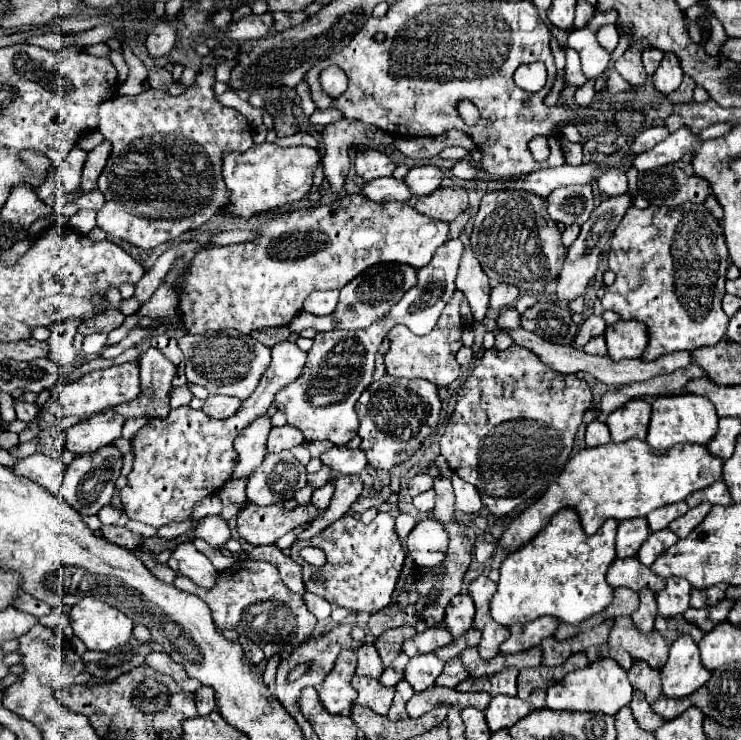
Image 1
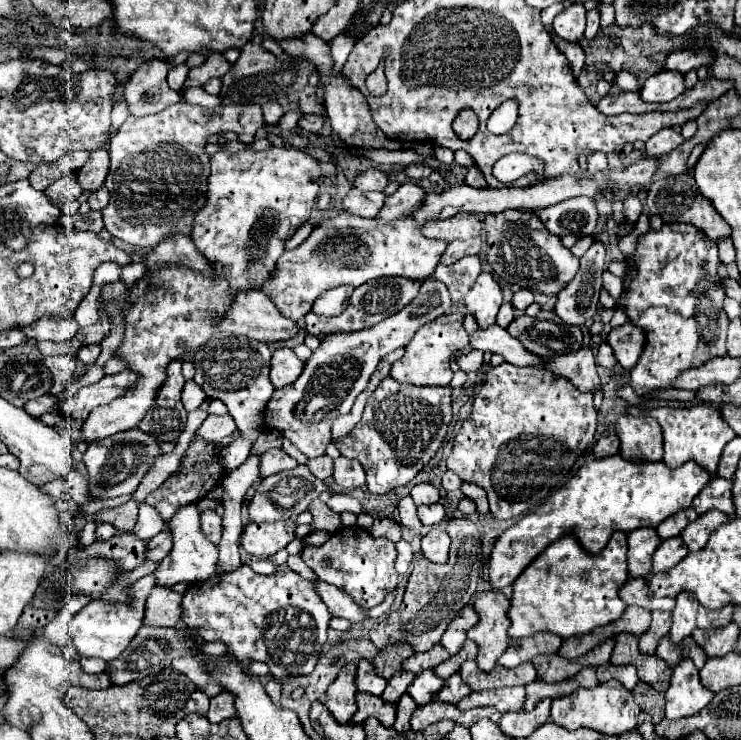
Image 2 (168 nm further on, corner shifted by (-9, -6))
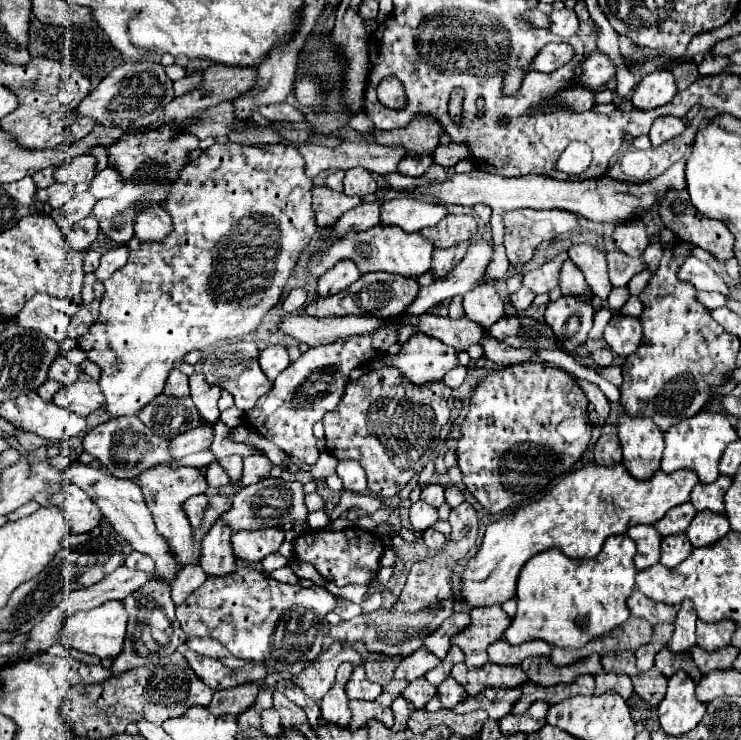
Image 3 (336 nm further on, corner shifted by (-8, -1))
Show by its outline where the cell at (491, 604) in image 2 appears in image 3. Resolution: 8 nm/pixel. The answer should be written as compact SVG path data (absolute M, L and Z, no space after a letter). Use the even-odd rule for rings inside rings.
M501 605L477 607L469 611L471 623L451 639L465 653L467 667L483 667L487 659L487 647L499 641L511 623L511 617L501 609Z

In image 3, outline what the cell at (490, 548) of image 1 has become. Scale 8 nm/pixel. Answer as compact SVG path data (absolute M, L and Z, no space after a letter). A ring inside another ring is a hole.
M621 463L613 467L589 465L569 473L543 499L521 505L517 511L487 527L477 555L463 569L459 601L469 609L503 605L515 597L519 571L533 555L559 549L571 559L597 557L607 537L627 533L629 527L639 523L653 525L671 507L687 503L697 481L697 475L685 469L671 475L657 471L649 481L637 481Z

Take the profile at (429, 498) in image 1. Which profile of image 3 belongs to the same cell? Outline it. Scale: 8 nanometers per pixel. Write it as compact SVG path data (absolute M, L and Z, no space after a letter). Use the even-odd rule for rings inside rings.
M417 501L417 503L413 503L413 505L409 507L409 521L411 521L411 529L413 529L415 533L423 533L423 531L429 529L437 519L439 519L439 517L437 517L437 509L429 507L427 503Z

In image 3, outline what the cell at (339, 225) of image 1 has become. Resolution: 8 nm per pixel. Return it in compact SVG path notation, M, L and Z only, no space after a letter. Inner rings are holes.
M373 227L361 233L351 231L343 239L333 241L333 245L321 257L313 257L309 261L307 269L311 275L321 277L327 269L333 267L333 263L341 259L351 259L357 263L361 273L387 271L387 273L399 273L403 277L419 277L429 271L431 253L433 253L433 243L429 243L429 239L425 239L421 233L405 233L401 231L401 227Z

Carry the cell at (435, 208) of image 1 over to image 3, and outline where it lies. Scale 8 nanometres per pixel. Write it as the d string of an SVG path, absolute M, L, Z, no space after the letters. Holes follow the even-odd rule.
M447 215L447 219L441 219L437 227L425 227L419 233L433 241L435 247L455 247L457 243L469 241L477 231L477 223L471 215Z

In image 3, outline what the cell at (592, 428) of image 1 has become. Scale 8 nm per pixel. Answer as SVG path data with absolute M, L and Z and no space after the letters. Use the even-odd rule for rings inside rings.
M601 435L595 443L595 461L599 465L615 465L621 463L621 445L617 435Z

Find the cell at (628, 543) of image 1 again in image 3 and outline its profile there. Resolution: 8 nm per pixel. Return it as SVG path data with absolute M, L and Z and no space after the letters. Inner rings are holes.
M635 525L627 531L627 535L635 541L637 545L637 555L635 555L635 567L639 571L659 563L661 557L661 533L655 531L653 525Z

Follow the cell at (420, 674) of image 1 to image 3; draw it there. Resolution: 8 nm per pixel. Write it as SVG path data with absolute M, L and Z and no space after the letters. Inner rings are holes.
M421 677L421 679L411 681L411 683L407 685L407 689L405 689L401 695L403 695L409 703L413 703L415 709L423 709L423 707L427 705L427 701L433 699L435 691L437 691L437 687L431 685L427 679Z

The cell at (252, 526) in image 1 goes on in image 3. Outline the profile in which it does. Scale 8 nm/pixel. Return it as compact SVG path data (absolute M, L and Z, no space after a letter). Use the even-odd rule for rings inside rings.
M281 527L261 531L237 531L231 535L233 555L245 563L259 563L267 555L275 553L283 543L285 533Z

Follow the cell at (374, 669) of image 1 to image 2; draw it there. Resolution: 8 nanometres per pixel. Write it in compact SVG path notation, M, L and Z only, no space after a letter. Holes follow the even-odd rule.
M360 660L358 672L356 672L356 686L358 686L360 692L380 696L386 688L386 680L382 680L382 676L378 676L374 672L374 666L370 664L370 660Z

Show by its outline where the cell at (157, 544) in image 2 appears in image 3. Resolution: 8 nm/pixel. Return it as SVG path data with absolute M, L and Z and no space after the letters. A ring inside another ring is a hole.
M133 551L133 553L125 559L125 567L129 567L129 569L139 569L139 571L143 571L143 573L147 573L147 575L153 575L153 571L155 571L153 559L149 559L149 555L143 555L143 553L137 553L137 551Z

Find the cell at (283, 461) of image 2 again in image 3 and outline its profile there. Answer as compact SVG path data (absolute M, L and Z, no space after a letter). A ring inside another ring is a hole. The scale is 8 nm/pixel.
M251 455L243 459L243 473L241 479L237 483L233 483L233 487L247 487L253 483L259 483L261 479L269 477L273 463L265 457L265 455Z

